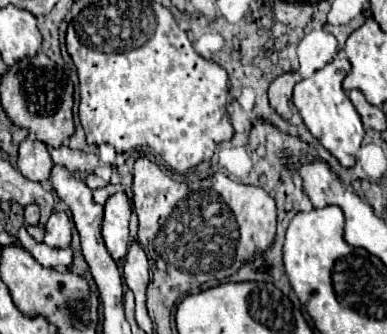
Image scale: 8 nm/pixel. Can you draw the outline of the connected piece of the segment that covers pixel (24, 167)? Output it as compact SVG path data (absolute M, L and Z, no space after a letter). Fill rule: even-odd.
M26 138L20 144L20 152L18 152L18 170L34 182L46 182L50 180L50 172L52 172L52 158L48 154L48 148L44 142L36 140L36 138Z

